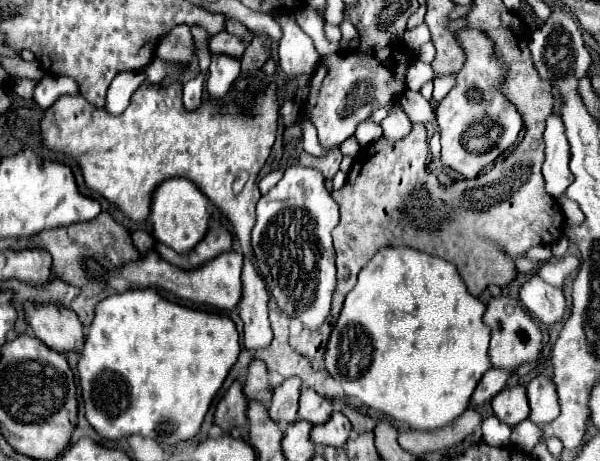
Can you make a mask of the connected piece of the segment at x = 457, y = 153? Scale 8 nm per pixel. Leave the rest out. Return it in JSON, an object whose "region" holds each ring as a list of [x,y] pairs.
{"region":[[[460,29],[456,31],[456,41],[464,49],[466,61],[456,73],[456,85],[436,109],[442,143],[440,159],[442,165],[458,171],[464,179],[472,179],[516,141],[524,121],[500,89],[506,75],[506,63],[496,53],[492,39],[478,29]]]}

